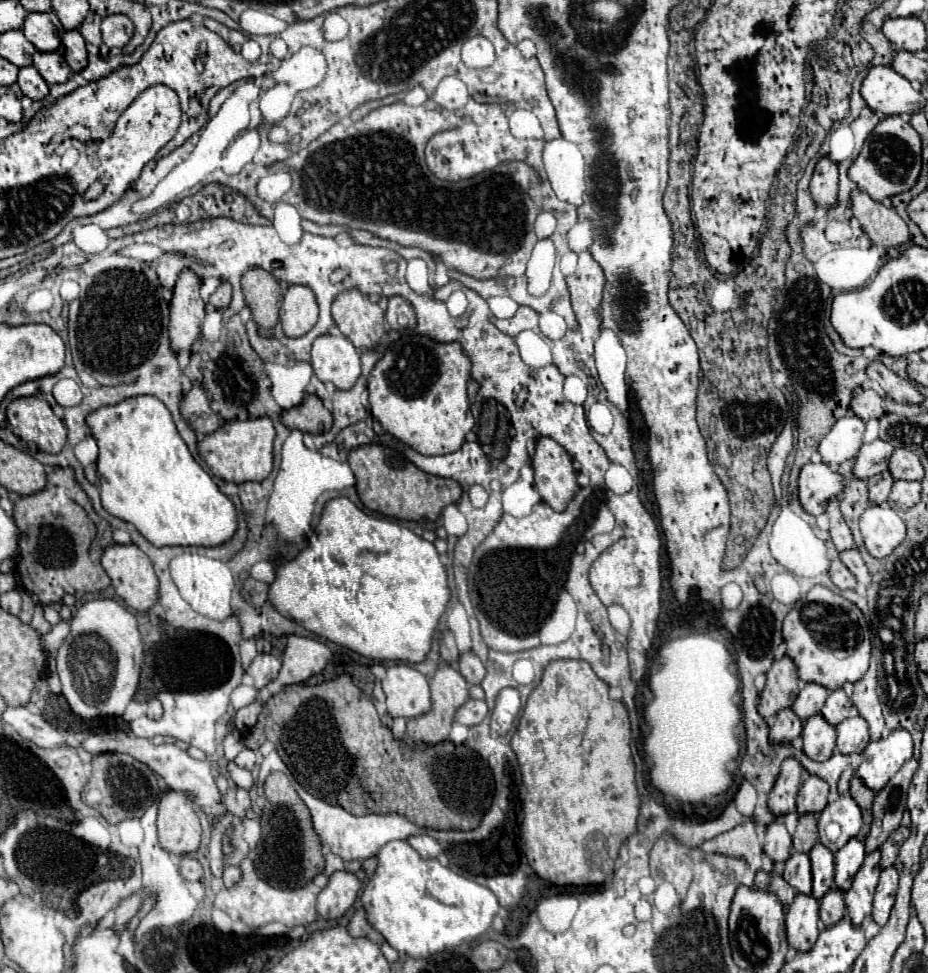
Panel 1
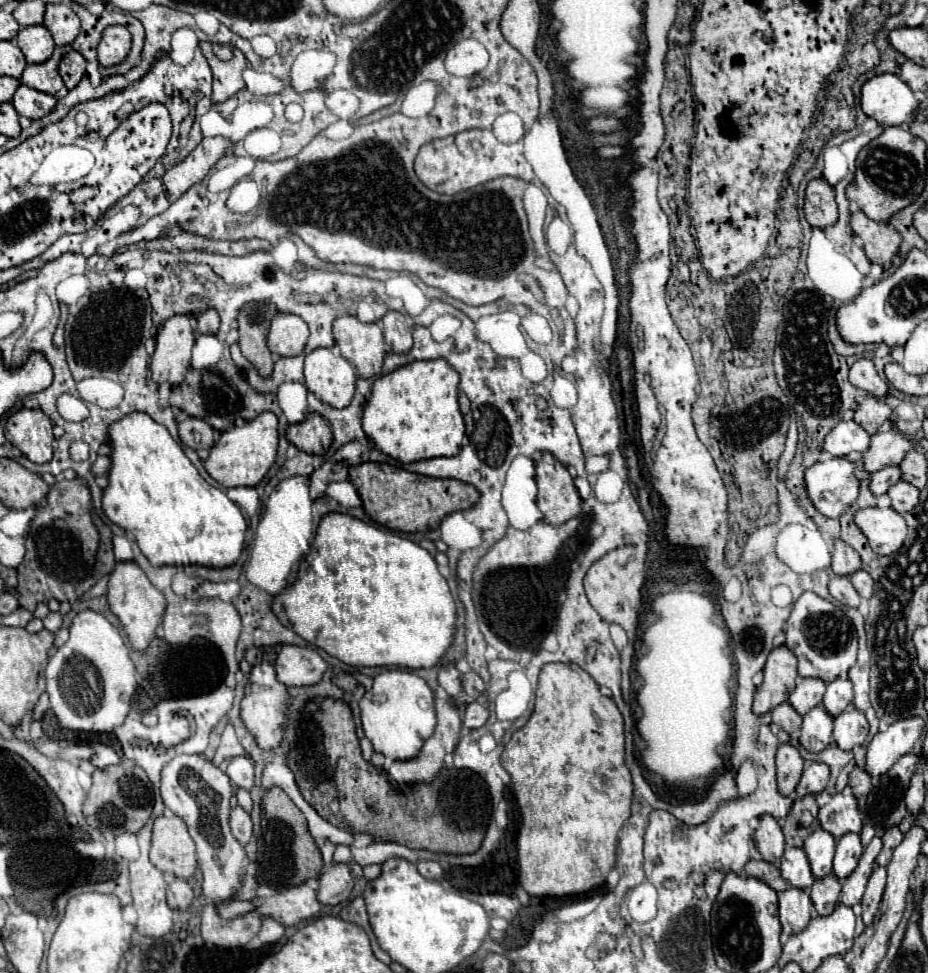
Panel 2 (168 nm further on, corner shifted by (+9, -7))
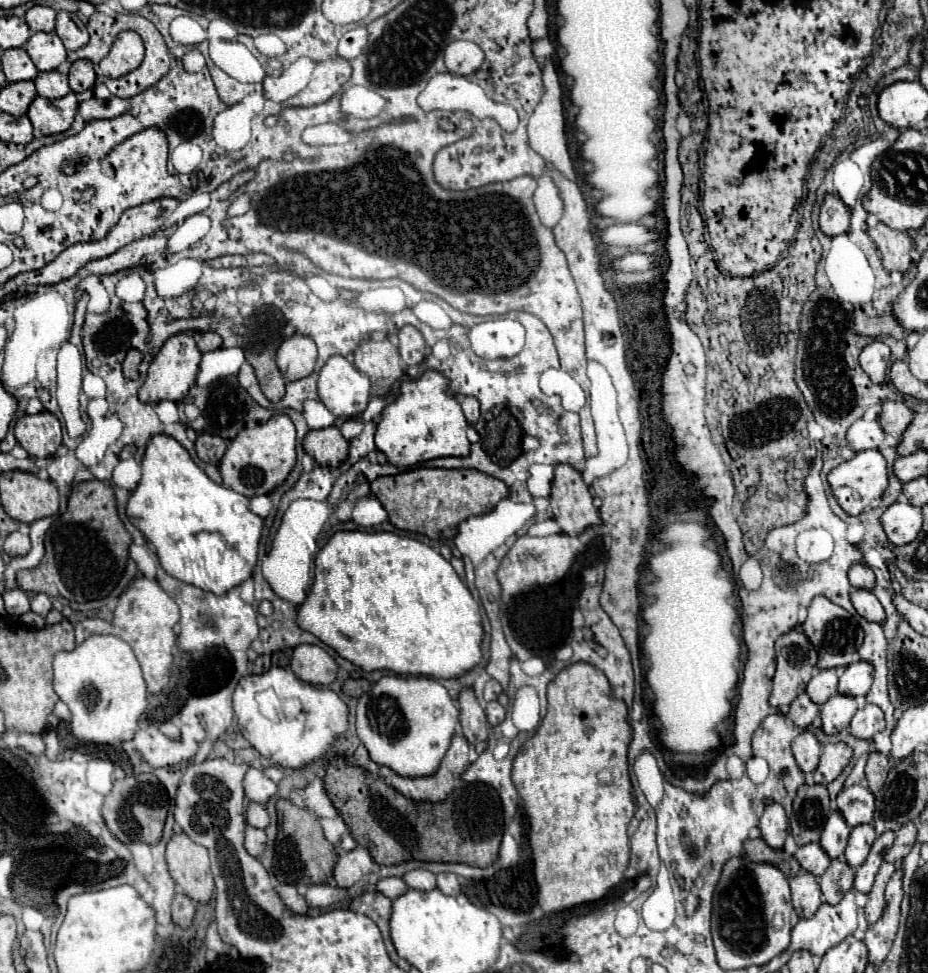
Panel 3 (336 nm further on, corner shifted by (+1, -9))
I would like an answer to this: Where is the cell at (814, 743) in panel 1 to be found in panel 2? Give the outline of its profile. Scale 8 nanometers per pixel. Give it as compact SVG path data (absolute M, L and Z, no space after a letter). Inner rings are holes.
M815 706L803 716L799 742L811 752L821 752L831 744L831 732L833 716L823 706Z

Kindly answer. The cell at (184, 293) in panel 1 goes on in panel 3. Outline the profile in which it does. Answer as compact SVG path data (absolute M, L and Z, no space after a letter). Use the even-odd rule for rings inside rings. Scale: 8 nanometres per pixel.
M179 332L179 334L171 336L163 344L163 348L159 350L159 354L153 358L153 362L149 366L147 380L141 386L141 390L139 390L139 400L141 402L159 402L159 400L179 402L179 400L183 400L187 396L189 388L195 382L199 360L201 360L201 352L197 348L195 338L189 332Z

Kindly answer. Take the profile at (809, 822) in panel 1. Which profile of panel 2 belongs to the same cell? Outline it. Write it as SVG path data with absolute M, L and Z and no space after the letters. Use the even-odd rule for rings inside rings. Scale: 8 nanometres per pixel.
M807 794L799 800L795 800L791 812L785 818L785 826L783 826L783 834L785 834L785 842L789 846L803 846L805 838L819 826L817 820L817 796L815 794Z

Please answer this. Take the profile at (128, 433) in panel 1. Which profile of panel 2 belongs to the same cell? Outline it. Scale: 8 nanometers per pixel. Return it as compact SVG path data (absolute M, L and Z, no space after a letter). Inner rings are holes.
M135 412L111 424L109 442L113 454L103 510L111 522L135 536L151 564L227 568L239 560L247 530L239 506L205 482L167 428Z

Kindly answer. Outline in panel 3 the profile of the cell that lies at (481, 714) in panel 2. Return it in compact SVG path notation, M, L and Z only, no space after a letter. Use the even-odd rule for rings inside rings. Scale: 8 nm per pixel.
M487 702L485 714L487 714L487 722L489 722L491 726L497 726L497 724L501 724L503 718L505 718L505 708L503 708L499 702Z

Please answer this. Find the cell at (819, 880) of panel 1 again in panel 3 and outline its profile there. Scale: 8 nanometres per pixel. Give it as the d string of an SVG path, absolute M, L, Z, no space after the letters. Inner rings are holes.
M833 812L827 818L827 824L825 824L821 840L819 840L819 844L825 850L825 854L829 856L829 860L837 860L843 856L849 834L851 834L851 828L843 822L843 816L839 812Z

